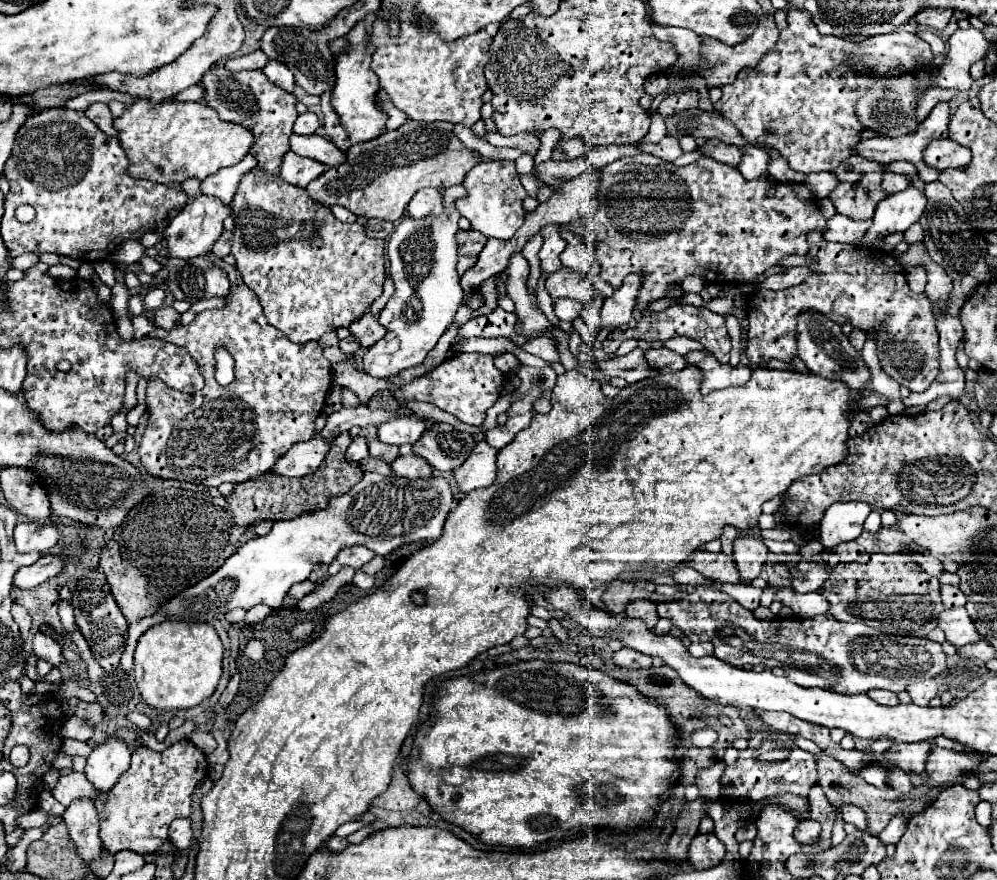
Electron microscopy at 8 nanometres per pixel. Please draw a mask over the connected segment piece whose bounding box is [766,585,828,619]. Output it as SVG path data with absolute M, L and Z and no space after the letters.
M768 585L766 589L774 591L776 601L792 607L798 619L828 613L828 601L820 593L798 593L792 587L774 587L774 585Z

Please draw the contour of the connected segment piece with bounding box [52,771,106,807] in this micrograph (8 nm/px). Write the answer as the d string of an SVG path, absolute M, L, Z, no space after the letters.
M72 771L58 779L58 785L52 789L52 795L56 801L60 801L64 807L68 807L76 799L92 799L96 801L100 795L106 795L104 791L96 789L84 773Z

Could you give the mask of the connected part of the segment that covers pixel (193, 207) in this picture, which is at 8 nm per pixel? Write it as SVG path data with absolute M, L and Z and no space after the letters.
M200 195L192 199L164 229L164 239L170 249L170 257L182 257L182 259L192 259L198 255L206 255L212 251L216 239L224 231L224 219L230 217L232 209L230 205L224 205L220 199L210 197L210 195Z

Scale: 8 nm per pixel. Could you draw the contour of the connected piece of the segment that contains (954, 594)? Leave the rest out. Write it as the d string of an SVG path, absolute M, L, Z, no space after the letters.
M942 585L942 603L946 609L956 609L966 605L966 597L960 591L960 587L954 585Z

